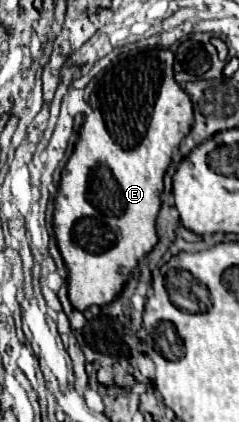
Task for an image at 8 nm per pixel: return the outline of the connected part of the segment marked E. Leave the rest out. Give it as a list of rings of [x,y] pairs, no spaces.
[[[146,48],[120,54],[94,80],[90,114],[86,116],[74,154],[62,170],[60,188],[54,200],[54,234],[68,268],[68,298],[74,308],[104,306],[116,300],[132,276],[134,266],[156,246],[156,216],[160,212],[164,174],[172,154],[194,124],[194,110],[188,94],[174,80],[174,52]]]

